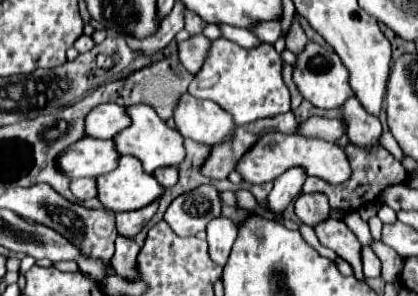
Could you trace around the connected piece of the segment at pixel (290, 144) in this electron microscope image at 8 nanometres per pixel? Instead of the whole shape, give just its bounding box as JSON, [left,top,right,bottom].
[235,133,351,185]

